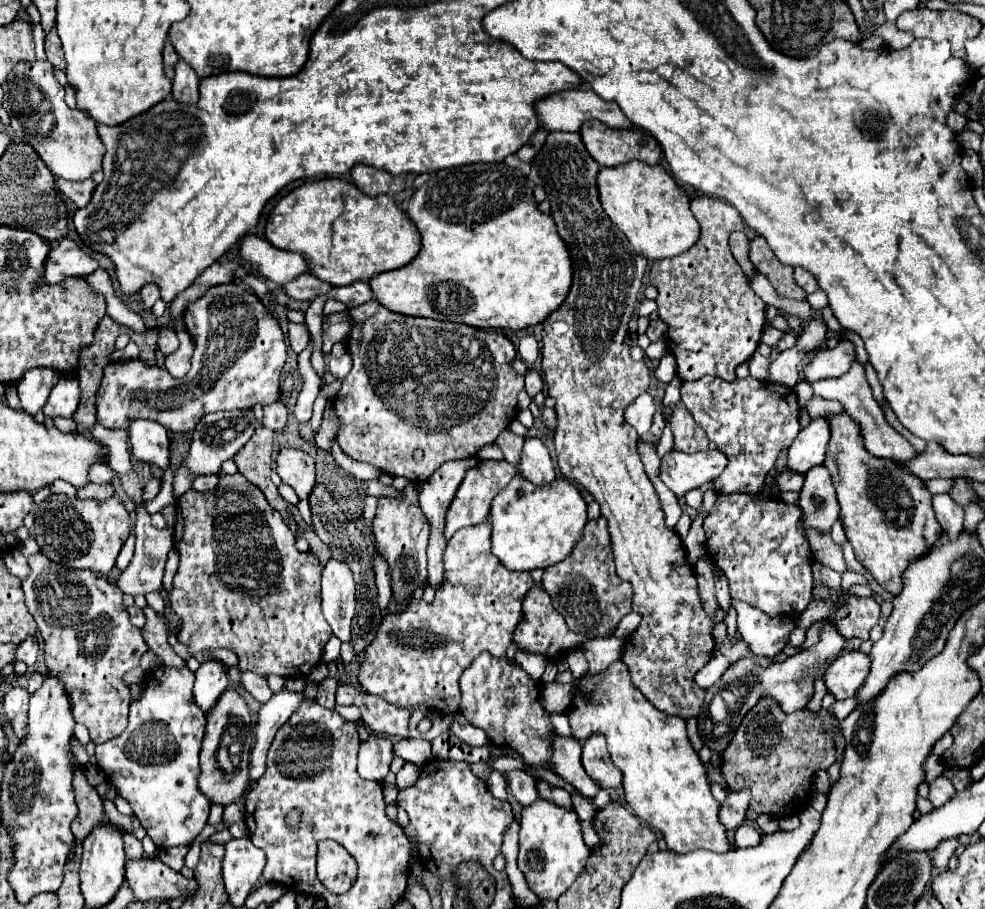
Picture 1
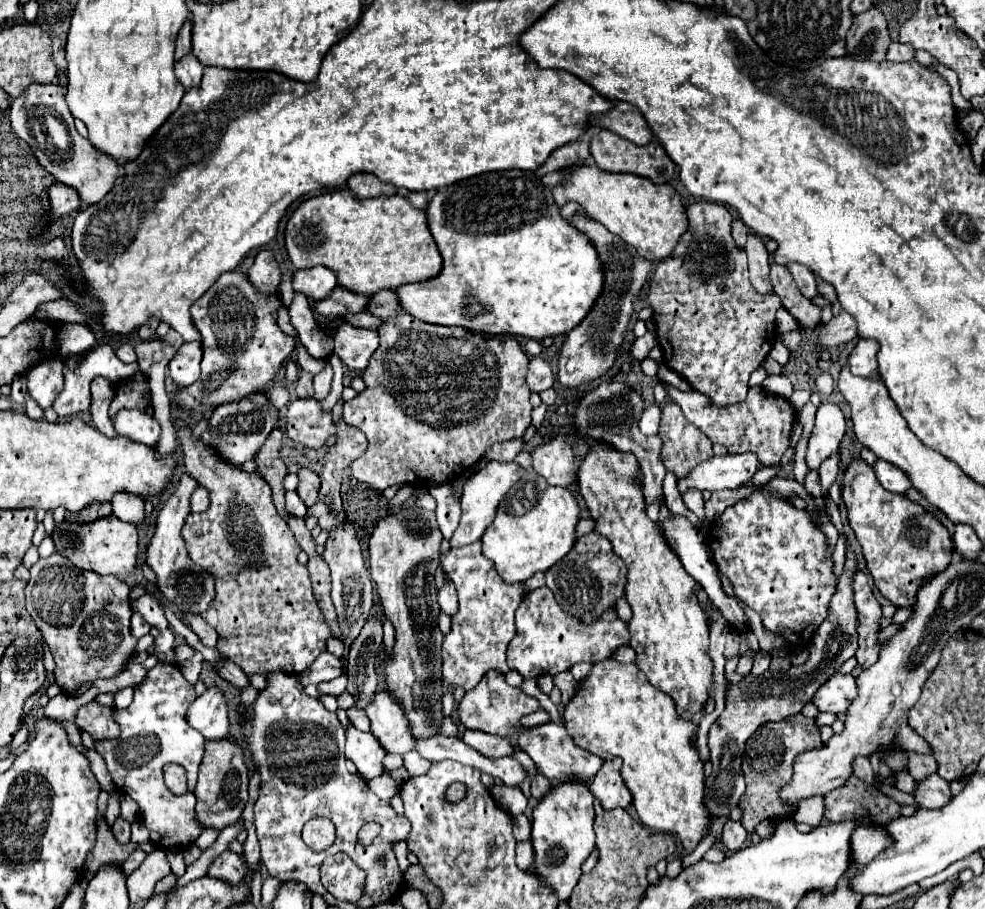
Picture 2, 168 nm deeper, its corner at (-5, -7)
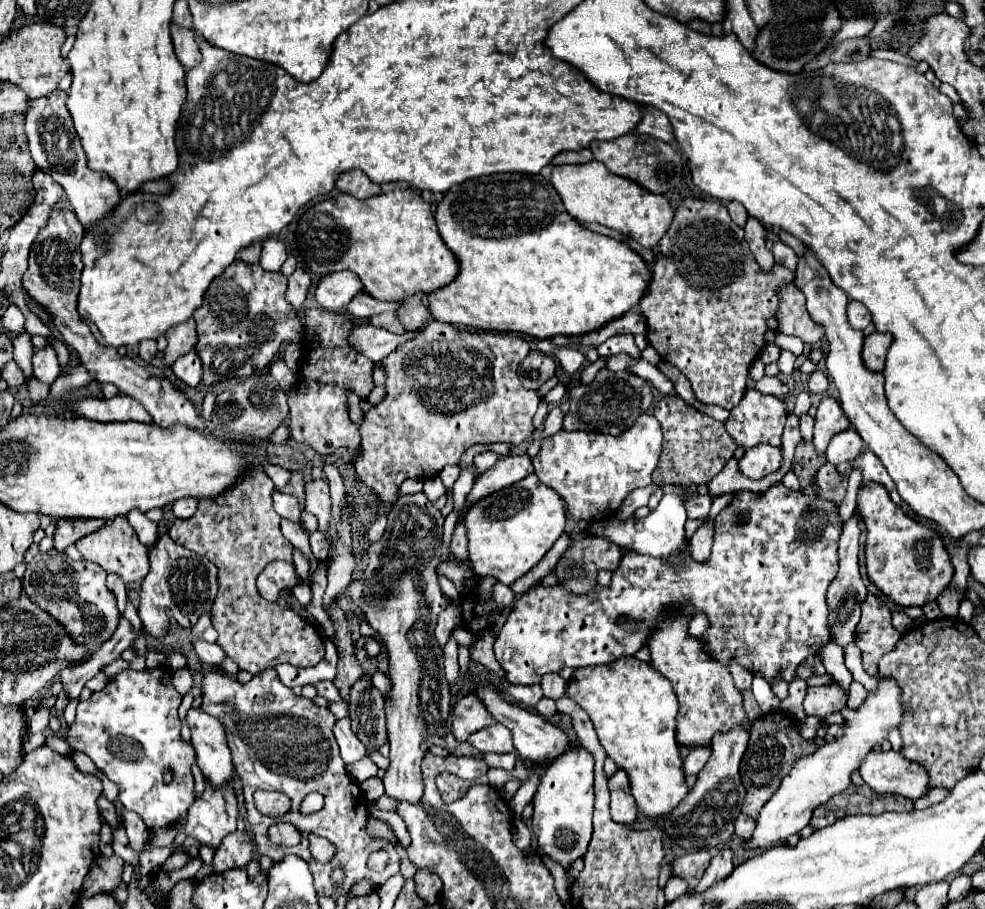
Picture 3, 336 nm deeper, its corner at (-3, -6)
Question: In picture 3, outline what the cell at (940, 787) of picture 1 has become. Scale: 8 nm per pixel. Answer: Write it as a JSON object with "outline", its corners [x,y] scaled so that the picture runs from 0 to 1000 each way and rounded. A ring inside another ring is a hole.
{"outline":[[[909,825],[880,829],[874,836],[872,851],[892,873],[915,873],[931,880],[943,869],[941,849]]]}

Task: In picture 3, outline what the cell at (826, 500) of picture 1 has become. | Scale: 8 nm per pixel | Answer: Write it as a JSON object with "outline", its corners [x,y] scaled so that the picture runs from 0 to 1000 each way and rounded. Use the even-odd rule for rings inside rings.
{"outline":[[[866,471],[852,475],[844,482],[844,488],[840,491],[840,508],[850,513],[852,508],[862,508],[868,506],[876,495],[876,484],[874,480],[870,480],[870,475]]]}

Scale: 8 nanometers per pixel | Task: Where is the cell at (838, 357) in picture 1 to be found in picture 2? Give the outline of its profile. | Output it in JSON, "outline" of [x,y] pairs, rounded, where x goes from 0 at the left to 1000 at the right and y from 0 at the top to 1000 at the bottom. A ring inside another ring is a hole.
{"outline":[[[872,373],[872,377],[862,388],[862,406],[864,406],[864,410],[870,413],[870,415],[882,415],[890,406],[890,395],[888,395],[890,386],[892,386],[892,377],[890,375],[886,375],[886,373]]]}

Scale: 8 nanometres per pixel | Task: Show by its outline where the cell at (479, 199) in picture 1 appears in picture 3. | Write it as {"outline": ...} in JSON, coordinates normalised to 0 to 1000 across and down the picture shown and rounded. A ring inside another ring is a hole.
{"outline":[[[498,191],[498,194],[474,198],[474,200],[468,202],[468,207],[452,211],[450,222],[446,222],[446,227],[444,227],[442,240],[444,240],[448,262],[458,273],[458,277],[466,284],[466,290],[468,290],[466,304],[458,312],[454,312],[452,317],[442,319],[442,321],[436,323],[438,345],[446,354],[470,356],[470,359],[478,359],[478,361],[486,361],[486,363],[498,363],[498,365],[529,365],[529,367],[535,367],[535,370],[541,370],[541,372],[547,372],[547,374],[561,372],[565,367],[590,370],[590,367],[608,363],[616,354],[637,345],[641,339],[645,339],[651,332],[651,328],[657,323],[657,317],[661,312],[661,297],[659,297],[657,288],[647,277],[643,277],[635,266],[626,266],[622,262],[616,262],[612,257],[600,255],[598,251],[590,249],[574,231],[568,213],[559,205],[559,200],[553,198],[549,191]]]}

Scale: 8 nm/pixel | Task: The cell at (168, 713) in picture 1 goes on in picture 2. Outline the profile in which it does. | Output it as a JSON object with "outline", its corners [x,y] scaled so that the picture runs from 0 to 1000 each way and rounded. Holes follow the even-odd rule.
{"outline":[[[159,729],[147,747],[137,754],[135,773],[117,784],[119,795],[123,798],[123,809],[111,815],[96,815],[96,826],[107,835],[117,866],[139,881],[143,903],[151,912],[153,927],[168,936],[186,934],[198,927],[206,916],[204,908],[200,908],[196,866],[200,861],[208,811],[204,811],[204,806],[188,793],[188,784],[198,767],[196,754],[184,743],[180,732]],[[170,839],[180,839],[188,846],[192,868],[188,875],[176,875],[168,866],[165,844]]]}

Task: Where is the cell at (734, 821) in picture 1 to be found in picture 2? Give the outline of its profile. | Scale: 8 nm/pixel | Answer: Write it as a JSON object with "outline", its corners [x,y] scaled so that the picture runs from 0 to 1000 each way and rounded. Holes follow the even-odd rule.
{"outline":[[[738,903],[736,905],[732,925],[736,927],[738,936],[750,936],[756,930],[756,923],[758,923],[758,914],[754,912],[754,908],[750,903]]]}

